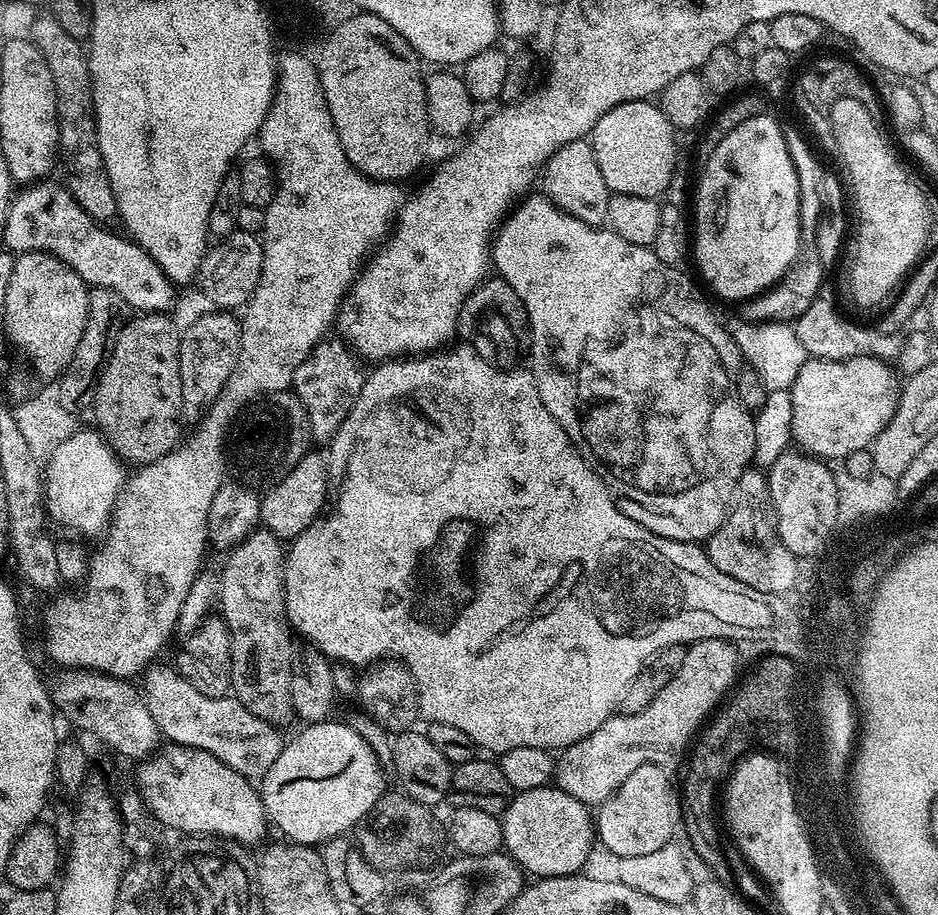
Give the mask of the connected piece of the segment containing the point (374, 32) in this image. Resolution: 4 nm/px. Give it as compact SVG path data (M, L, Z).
M369 12L345 15L337 23L337 28L335 36L324 48L320 72L323 73L324 88L327 88L326 107L339 128L341 148L346 150L346 158L362 175L372 180L404 182L407 176L419 170L428 152L430 125L424 93L425 77L422 72L420 76L422 61L410 42L406 42L390 22L382 22L382 18Z

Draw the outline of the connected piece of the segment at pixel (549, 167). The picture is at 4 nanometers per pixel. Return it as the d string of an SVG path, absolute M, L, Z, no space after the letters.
M587 139L566 142L566 146L557 148L554 155L543 164L542 180L543 176L543 195L560 211L593 226L603 225L607 221L610 193L606 178L602 178L602 170L598 170L598 158L594 158L594 150Z

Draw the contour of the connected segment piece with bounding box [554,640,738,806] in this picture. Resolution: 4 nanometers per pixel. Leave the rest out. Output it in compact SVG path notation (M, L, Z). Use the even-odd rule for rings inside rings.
M697 640L687 645L678 674L662 686L646 710L629 716L610 716L594 734L586 734L582 742L574 742L559 753L554 764L555 787L585 806L599 806L642 766L640 760L668 760L668 756L676 756L676 752L686 752L693 743L692 735L701 731L705 721L733 691L738 680L738 673L733 669L736 659L732 647L725 647L725 643Z

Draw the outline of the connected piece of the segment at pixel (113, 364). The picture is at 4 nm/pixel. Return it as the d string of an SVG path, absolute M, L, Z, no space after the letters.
M158 312L133 315L132 319L118 334L108 362L100 371L100 380L92 393L91 411L96 412L99 431L112 445L121 461L133 460L133 465L143 466L160 460L167 452L181 443L182 421L182 378L178 366L181 329L171 320L171 315Z

